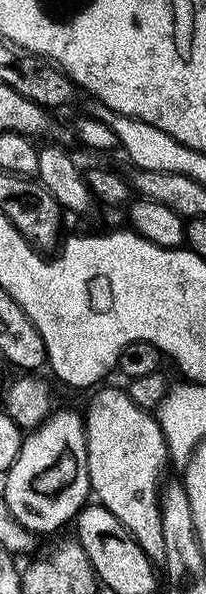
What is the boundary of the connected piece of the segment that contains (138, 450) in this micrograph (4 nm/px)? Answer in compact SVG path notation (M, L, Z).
M102 385L93 392L90 404L84 410L86 424L86 448L88 449L88 477L93 498L101 503L124 529L144 549L150 562L161 565L164 561L164 525L160 523L160 488L167 474L168 452L164 433L160 429L157 418L144 410L136 401L132 401L129 390Z

